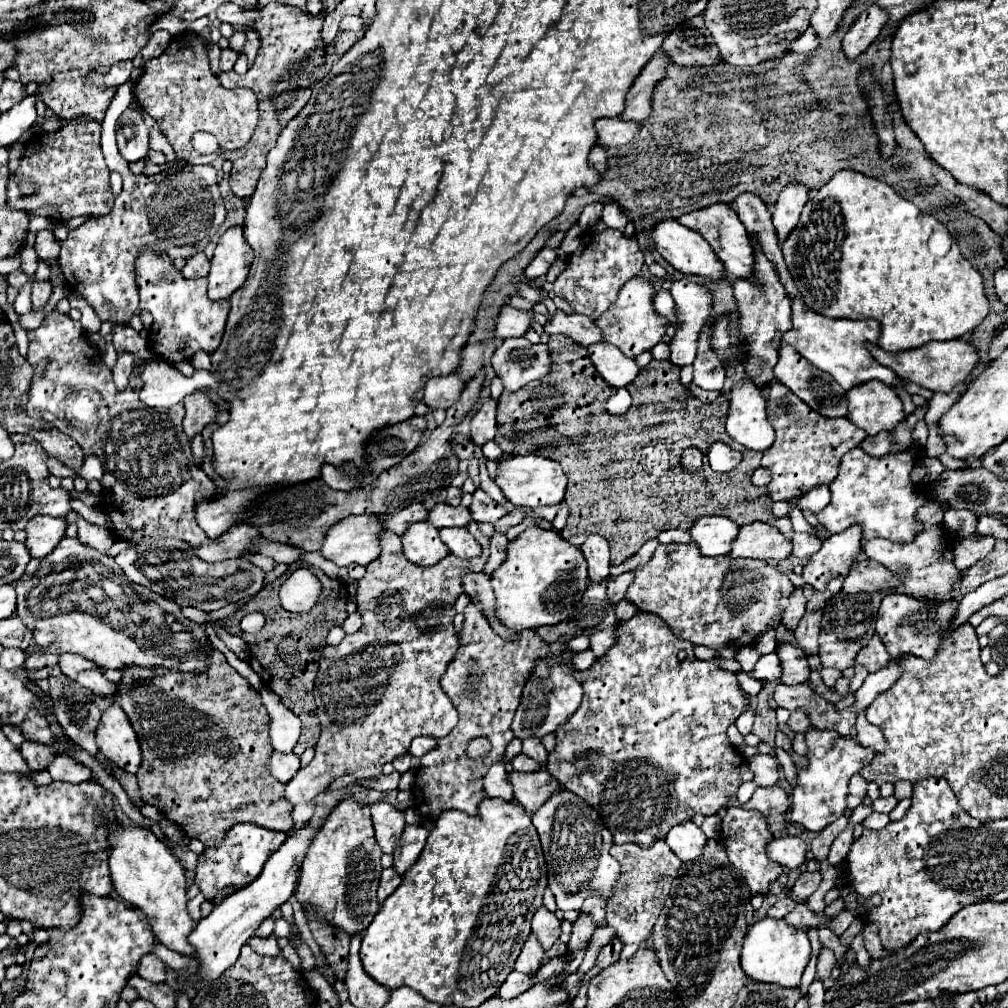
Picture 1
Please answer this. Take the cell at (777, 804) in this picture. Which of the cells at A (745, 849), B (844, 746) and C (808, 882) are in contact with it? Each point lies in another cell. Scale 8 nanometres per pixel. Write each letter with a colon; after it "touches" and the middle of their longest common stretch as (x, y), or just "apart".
A: touches (762, 816)
B: touches (789, 810)
C: apart

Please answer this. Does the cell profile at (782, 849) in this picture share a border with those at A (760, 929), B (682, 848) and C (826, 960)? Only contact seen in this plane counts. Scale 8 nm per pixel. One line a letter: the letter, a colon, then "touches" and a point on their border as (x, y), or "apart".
A: apart
B: apart
C: apart

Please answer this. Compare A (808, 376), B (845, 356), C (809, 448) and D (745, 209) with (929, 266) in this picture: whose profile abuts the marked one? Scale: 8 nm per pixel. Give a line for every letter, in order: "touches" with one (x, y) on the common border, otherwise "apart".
A: apart
B: touches (843, 318)
C: apart
D: touches (788, 269)

